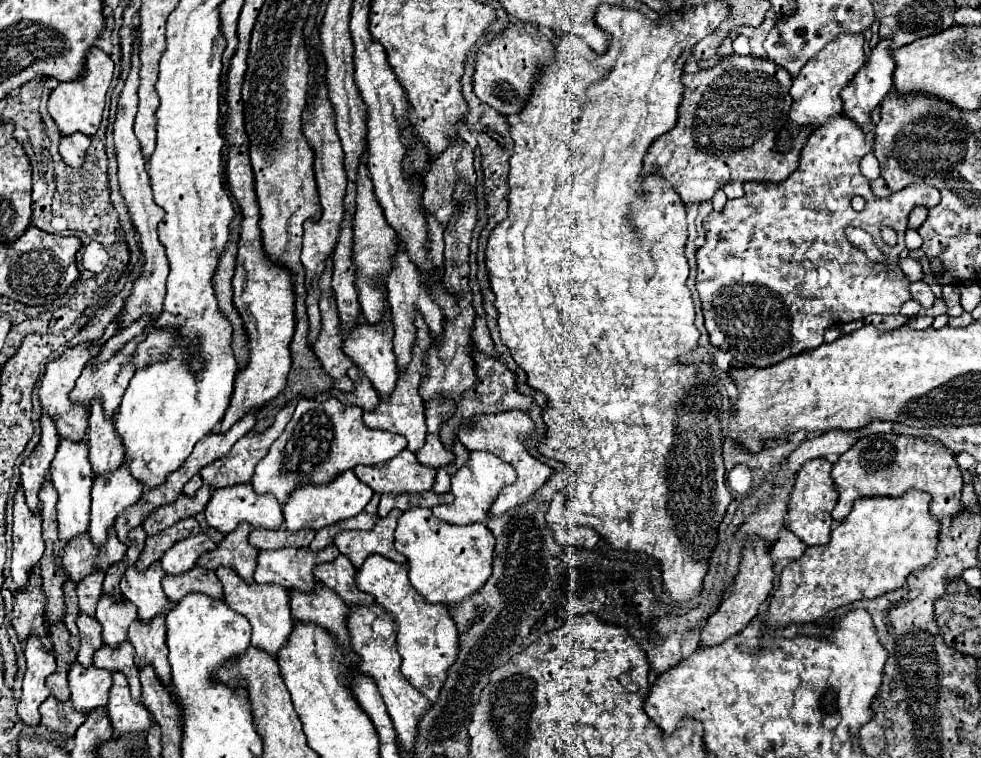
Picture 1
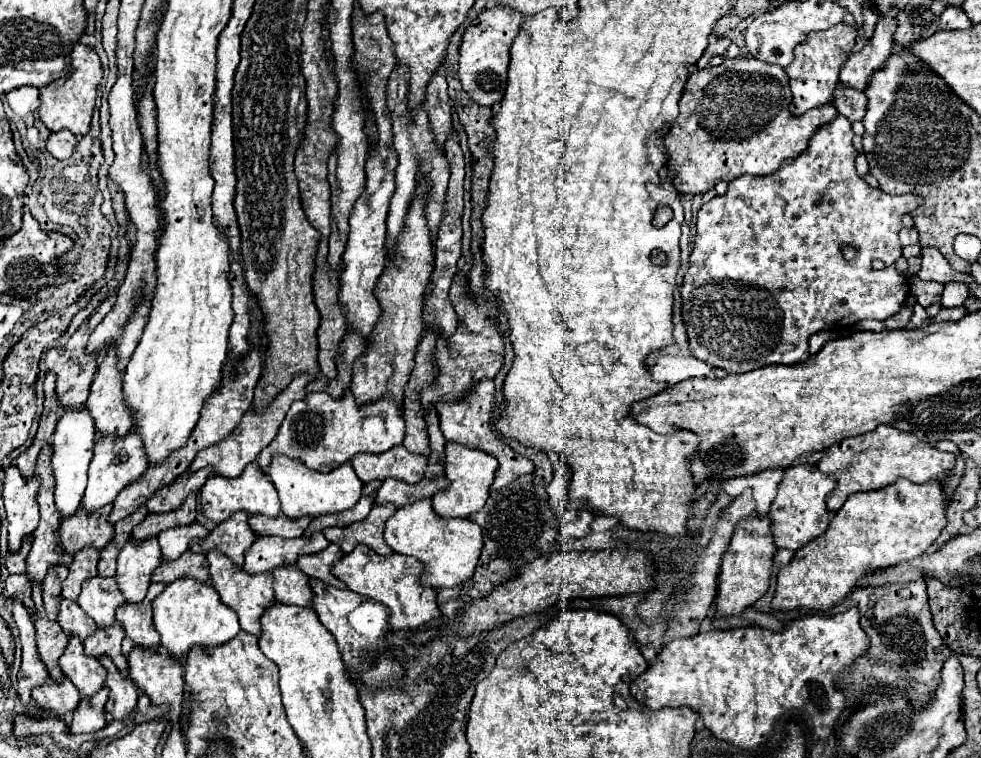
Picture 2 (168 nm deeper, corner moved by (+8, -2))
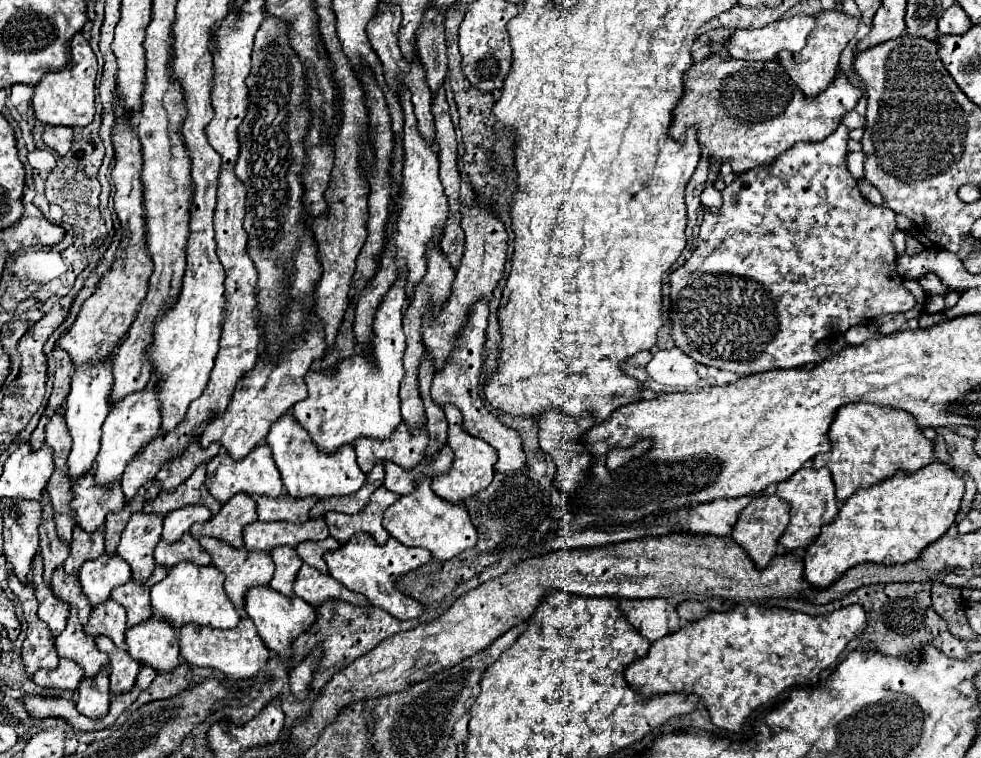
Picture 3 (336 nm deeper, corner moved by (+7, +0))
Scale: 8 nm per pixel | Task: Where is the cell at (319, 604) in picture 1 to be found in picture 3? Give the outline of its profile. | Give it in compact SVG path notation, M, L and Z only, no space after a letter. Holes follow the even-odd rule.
M289 545L275 547L271 551L271 557L275 561L275 573L271 579L271 587L283 595L293 595L293 581L303 565L301 557L297 557L295 549Z

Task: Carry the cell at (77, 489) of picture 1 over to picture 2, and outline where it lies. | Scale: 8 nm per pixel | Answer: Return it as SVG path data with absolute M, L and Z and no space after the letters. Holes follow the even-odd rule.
M88 409L64 411L62 417L58 419L56 431L52 435L52 471L54 471L54 479L56 479L54 501L56 501L56 509L62 517L70 517L80 509L80 501L82 501L82 495L86 489L86 471L88 471L88 463L92 459L94 443L96 443L96 437L94 437L92 417L88 415Z

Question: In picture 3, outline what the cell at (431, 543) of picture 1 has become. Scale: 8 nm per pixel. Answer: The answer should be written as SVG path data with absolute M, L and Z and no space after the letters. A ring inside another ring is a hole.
M423 477L417 481L417 487L409 495L401 495L387 511L383 513L383 527L399 543L409 547L423 547L437 559L451 559L461 551L477 543L477 531L469 519L469 513L463 503L449 503L437 497L431 487L431 479Z

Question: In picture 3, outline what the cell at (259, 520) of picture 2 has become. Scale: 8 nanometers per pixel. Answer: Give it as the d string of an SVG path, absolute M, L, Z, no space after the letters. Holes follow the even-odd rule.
M257 497L257 515L261 521L291 521L303 523L309 519L309 509L317 503L317 497L295 499L287 497Z

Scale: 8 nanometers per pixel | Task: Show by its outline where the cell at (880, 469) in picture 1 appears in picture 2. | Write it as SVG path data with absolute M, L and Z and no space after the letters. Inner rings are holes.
M880 425L870 433L858 435L854 439L844 439L830 449L826 449L826 455L820 459L818 469L826 475L832 475L836 479L836 491L828 495L826 507L828 511L838 511L848 495L858 491L876 491L882 487L888 487L896 483L896 479L908 479L912 483L944 483L956 465L954 453L942 453L936 447L928 445L926 441L916 439L912 433L904 433L892 425Z

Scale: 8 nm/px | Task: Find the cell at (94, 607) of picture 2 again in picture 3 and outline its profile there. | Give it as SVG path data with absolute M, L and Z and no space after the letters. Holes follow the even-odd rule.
M103 553L99 559L85 561L85 565L81 565L79 569L79 581L91 605L107 601L113 587L123 585L129 579L131 579L131 569L127 561L123 561L119 555Z

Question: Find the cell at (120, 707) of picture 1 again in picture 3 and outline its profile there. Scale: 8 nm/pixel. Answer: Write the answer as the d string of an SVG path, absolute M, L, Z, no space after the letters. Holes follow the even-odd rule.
M99 635L95 637L95 645L99 651L109 655L109 677L111 677L111 691L125 693L135 685L135 677L139 673L139 663L125 651L119 649L109 637Z

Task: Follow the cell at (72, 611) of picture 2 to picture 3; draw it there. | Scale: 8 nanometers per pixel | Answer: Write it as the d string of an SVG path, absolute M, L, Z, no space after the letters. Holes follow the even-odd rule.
M57 567L51 577L51 587L53 587L53 593L57 593L57 597L61 597L63 601L67 601L69 605L75 605L79 609L79 621L81 621L81 625L85 625L93 607L79 585L77 573L69 575L69 573L65 573L63 567Z

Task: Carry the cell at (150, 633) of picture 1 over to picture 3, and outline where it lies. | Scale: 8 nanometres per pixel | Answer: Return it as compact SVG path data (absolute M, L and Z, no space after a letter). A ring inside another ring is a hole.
M157 565L155 571L151 573L151 577L145 583L139 581L129 581L125 585L119 585L117 589L113 589L111 597L121 603L127 609L127 627L139 625L143 621L147 621L153 613L151 613L151 601L149 601L149 591L155 583L159 583L163 577L167 575L167 569L163 565Z

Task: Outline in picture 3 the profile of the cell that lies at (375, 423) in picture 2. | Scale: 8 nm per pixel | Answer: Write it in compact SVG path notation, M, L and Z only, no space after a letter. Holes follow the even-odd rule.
M399 277L389 293L381 299L377 315L373 317L373 359L365 357L365 351L355 353L349 359L339 361L333 371L307 371L305 383L309 389L307 399L293 405L295 419L309 431L311 439L321 451L337 451L345 443L353 443L357 437L385 439L401 423L399 411L399 385L403 379L403 351L405 335L401 329L405 307L405 279Z

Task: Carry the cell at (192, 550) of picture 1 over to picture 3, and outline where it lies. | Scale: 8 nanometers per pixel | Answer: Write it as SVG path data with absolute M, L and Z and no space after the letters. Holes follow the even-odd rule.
M201 503L173 509L173 511L169 511L169 515L165 515L165 521L163 521L163 539L173 543L185 531L189 531L189 527L193 523L203 523L203 521L209 521L209 519L211 519L211 511L205 505L201 505Z

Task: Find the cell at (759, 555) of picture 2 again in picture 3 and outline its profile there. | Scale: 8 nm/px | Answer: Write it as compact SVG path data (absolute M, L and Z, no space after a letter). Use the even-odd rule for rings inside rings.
M757 495L739 513L739 519L737 519L737 525L731 533L731 537L735 539L737 545L741 545L747 551L747 555L755 561L757 567L767 567L777 551L777 541L779 541L781 533L785 531L787 523L789 523L789 503L785 503L777 495Z

